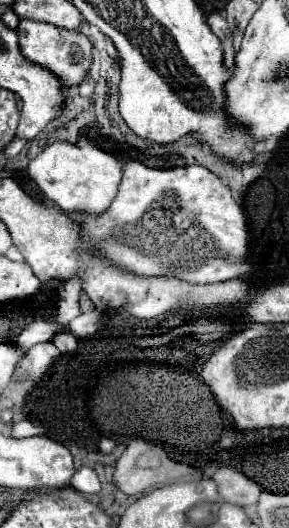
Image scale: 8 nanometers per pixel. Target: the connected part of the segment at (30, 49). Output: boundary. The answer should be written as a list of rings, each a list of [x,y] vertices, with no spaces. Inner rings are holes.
[[[22,19],[16,33],[18,33],[22,55],[28,61],[54,73],[60,79],[64,89],[78,87],[86,79],[92,65],[92,43],[84,33],[70,31],[70,29],[63,29],[50,23],[42,23],[42,21],[30,21],[30,19]]]

